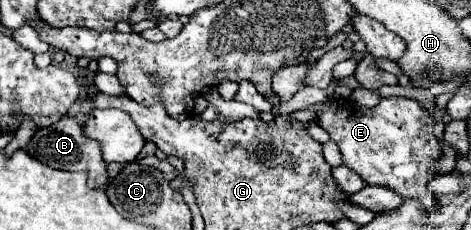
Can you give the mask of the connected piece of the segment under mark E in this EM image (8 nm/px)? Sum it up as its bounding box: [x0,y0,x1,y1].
[316,97,440,213]

